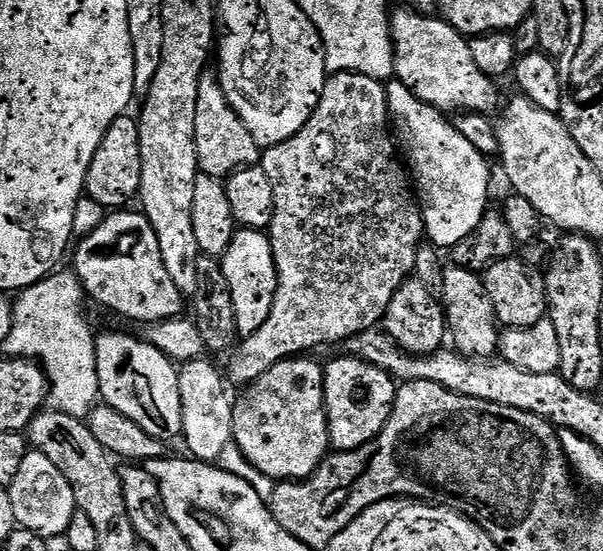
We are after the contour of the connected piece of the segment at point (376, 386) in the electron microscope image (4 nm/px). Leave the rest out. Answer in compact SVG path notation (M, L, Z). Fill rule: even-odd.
M340 355L325 370L325 414L329 419L329 437L334 450L358 449L374 441L393 415L397 399L398 382L387 371L375 367L358 357Z

